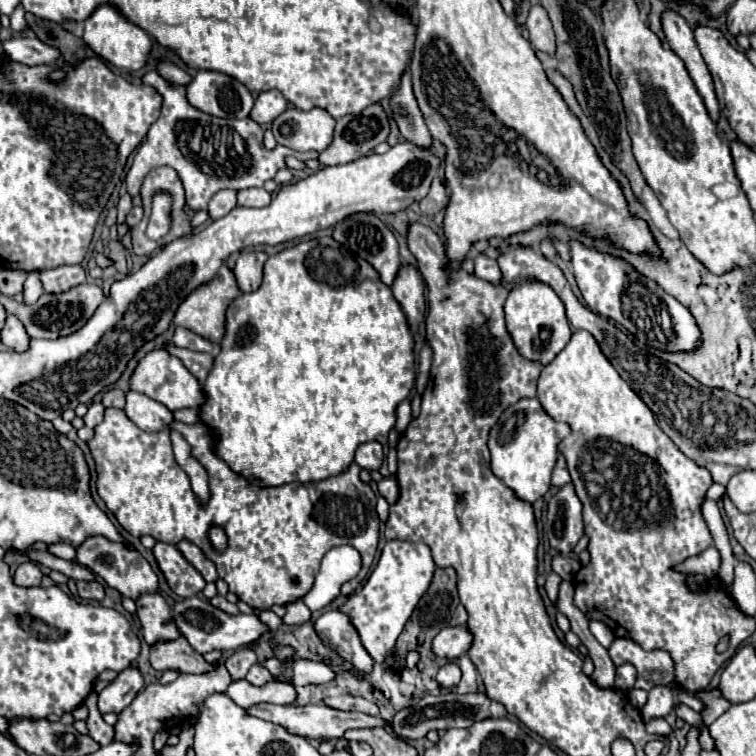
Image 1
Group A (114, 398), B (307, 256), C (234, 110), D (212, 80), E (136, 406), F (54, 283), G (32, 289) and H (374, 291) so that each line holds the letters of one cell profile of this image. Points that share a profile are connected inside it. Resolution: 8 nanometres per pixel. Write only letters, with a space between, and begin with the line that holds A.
A
B H
C D
E
F
G

